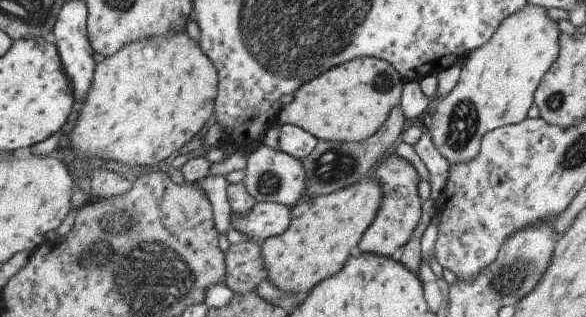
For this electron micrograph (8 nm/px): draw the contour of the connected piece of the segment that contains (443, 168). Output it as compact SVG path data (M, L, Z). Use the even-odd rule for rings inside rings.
M429 133L421 135L418 141L411 146L429 174L431 191L433 191L433 195L429 198L436 200L446 186L450 165L432 145Z

